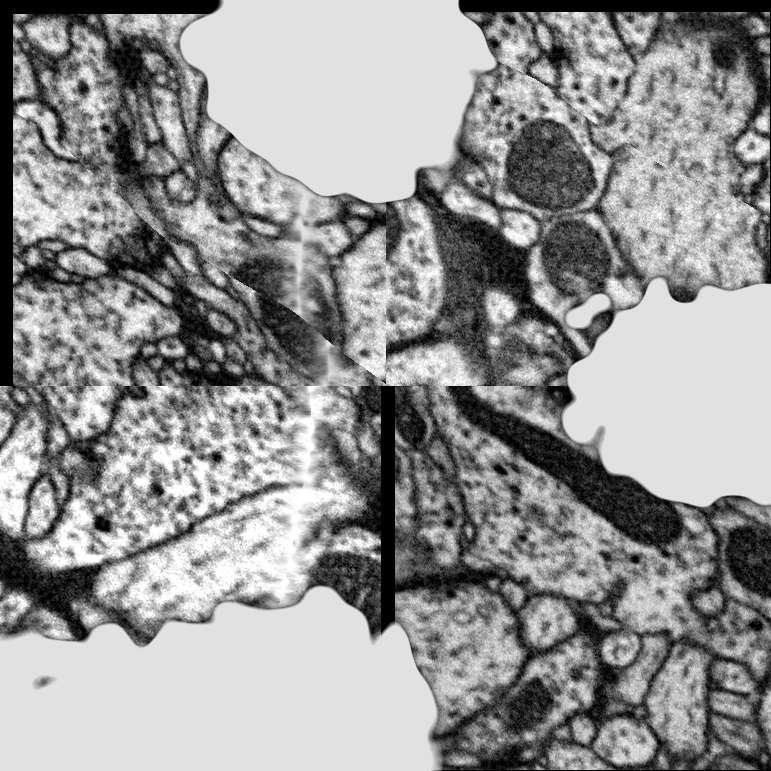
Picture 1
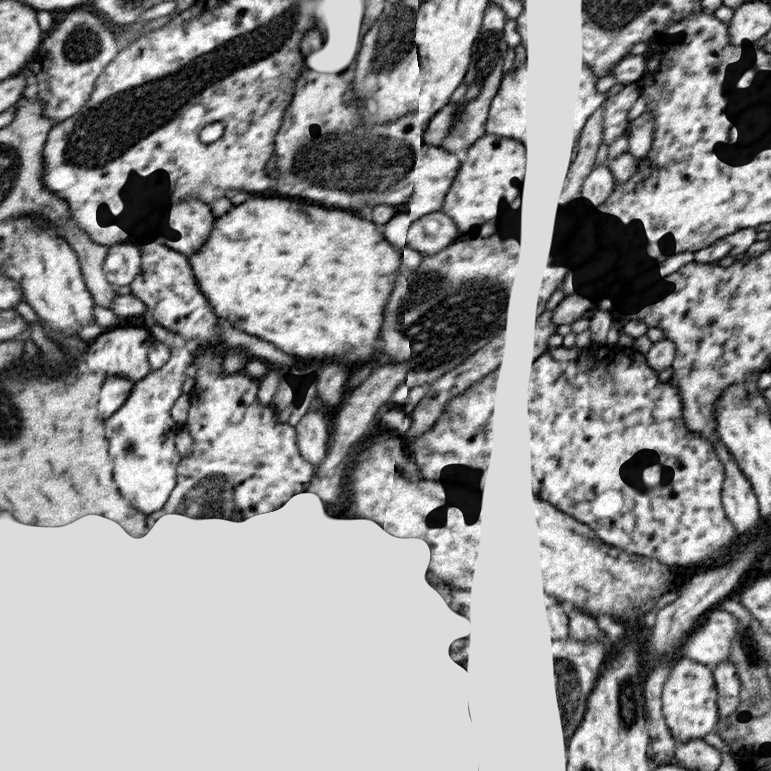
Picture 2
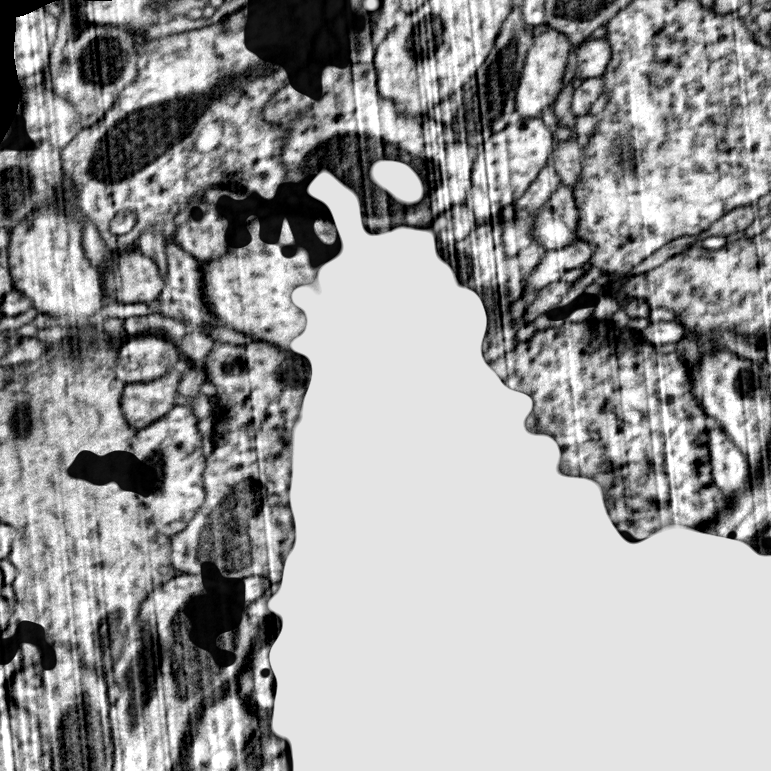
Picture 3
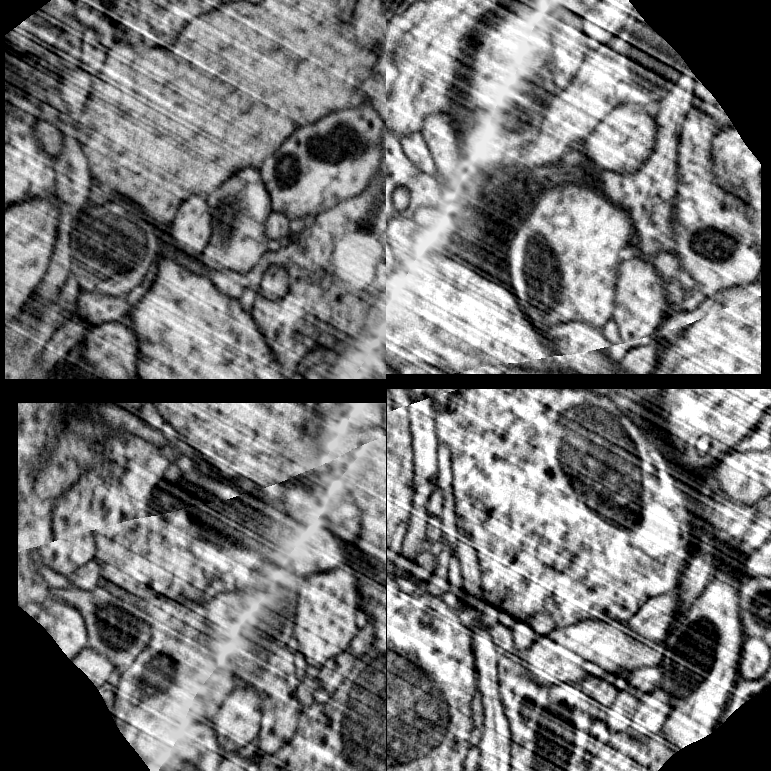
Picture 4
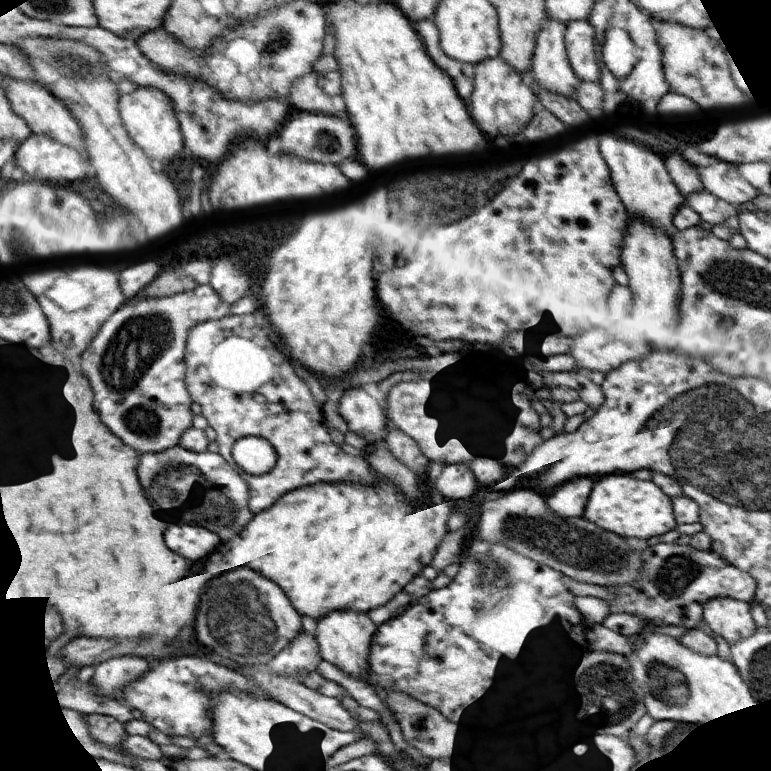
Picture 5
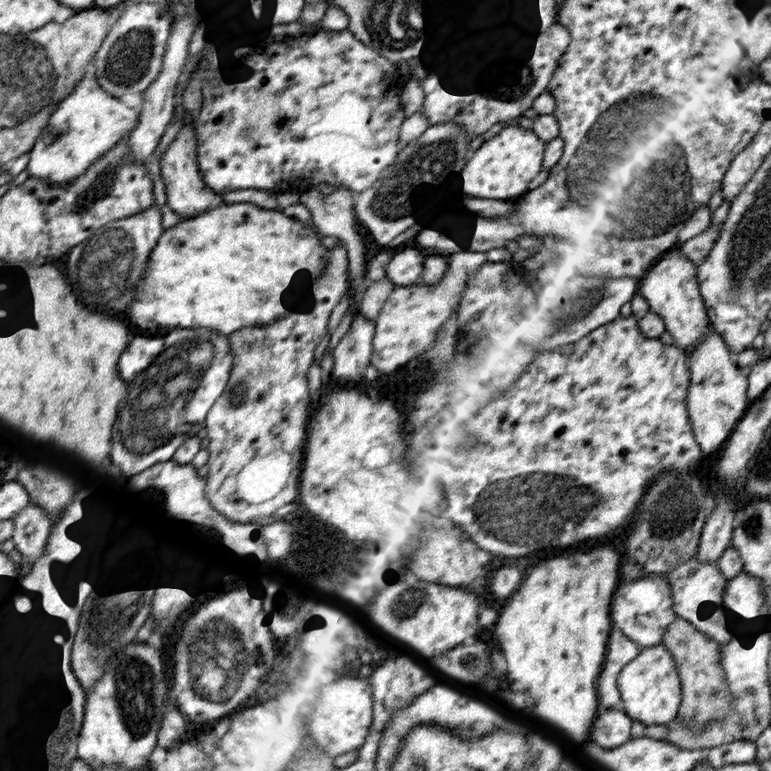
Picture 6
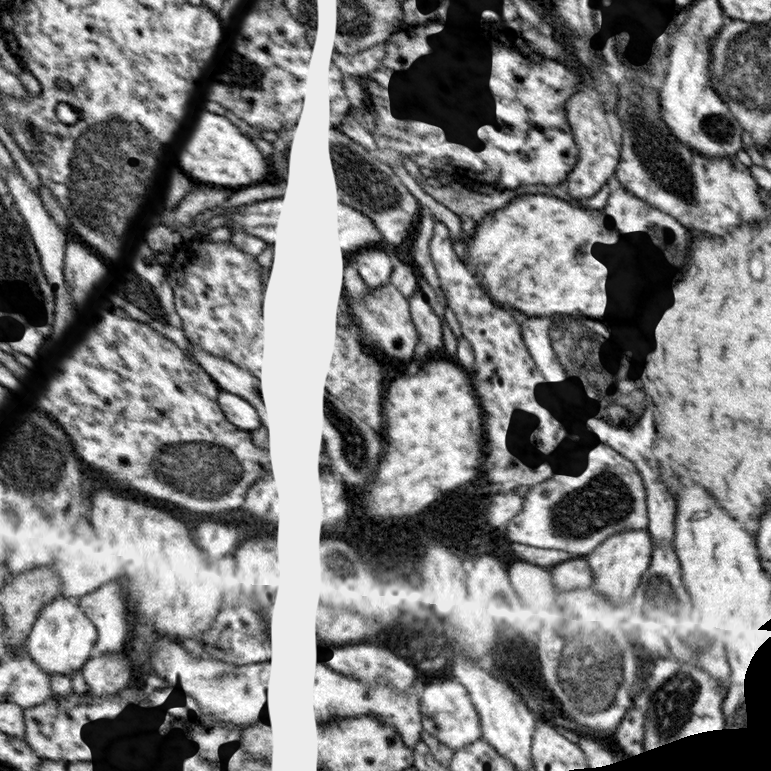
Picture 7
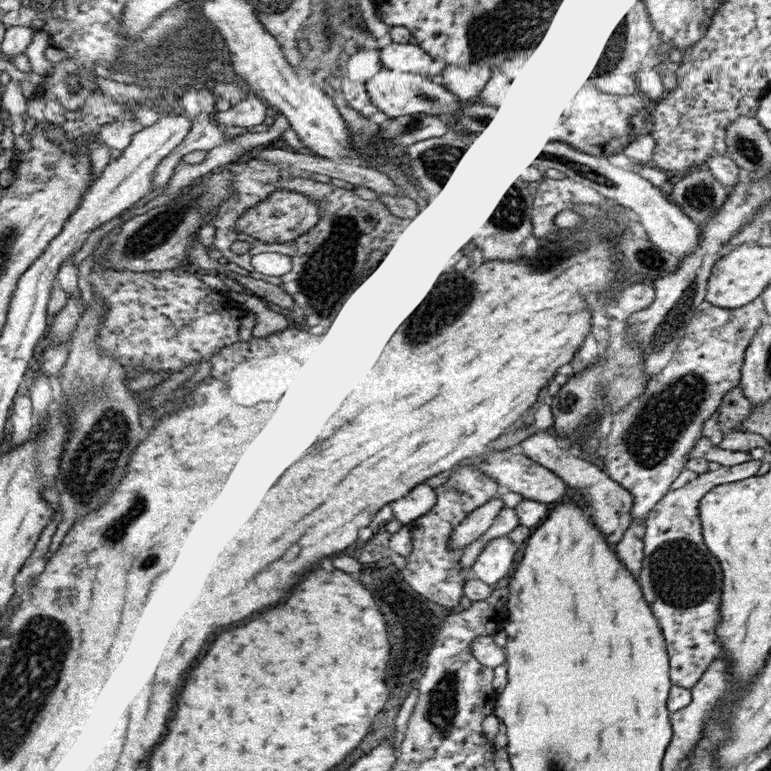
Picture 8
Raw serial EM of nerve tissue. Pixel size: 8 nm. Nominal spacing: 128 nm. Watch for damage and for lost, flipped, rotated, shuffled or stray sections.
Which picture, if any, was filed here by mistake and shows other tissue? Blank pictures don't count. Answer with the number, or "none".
8

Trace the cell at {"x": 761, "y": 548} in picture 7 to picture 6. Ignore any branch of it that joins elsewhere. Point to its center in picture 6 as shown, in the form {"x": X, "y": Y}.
{"x": 31, "y": 528}

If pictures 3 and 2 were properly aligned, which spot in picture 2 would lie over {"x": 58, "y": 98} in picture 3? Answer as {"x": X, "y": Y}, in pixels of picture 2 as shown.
{"x": 39, "y": 82}

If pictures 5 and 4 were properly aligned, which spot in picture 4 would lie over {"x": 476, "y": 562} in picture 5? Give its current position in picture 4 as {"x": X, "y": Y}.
{"x": 203, "y": 497}

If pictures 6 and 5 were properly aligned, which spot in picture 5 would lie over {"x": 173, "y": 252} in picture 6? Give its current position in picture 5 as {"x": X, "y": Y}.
{"x": 303, "y": 602}

